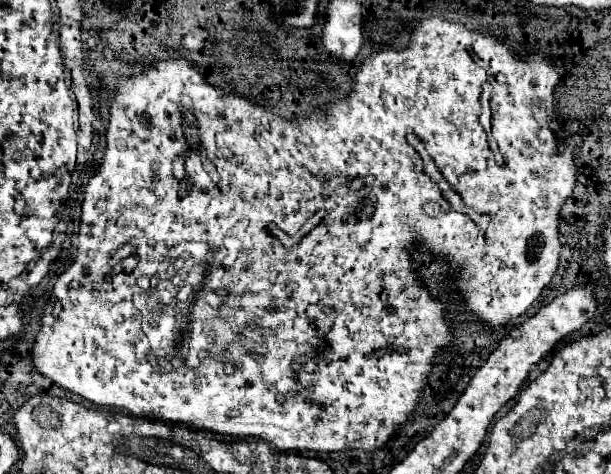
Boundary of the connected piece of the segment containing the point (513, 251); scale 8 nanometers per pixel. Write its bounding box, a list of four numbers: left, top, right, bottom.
[32,18,579,452]

